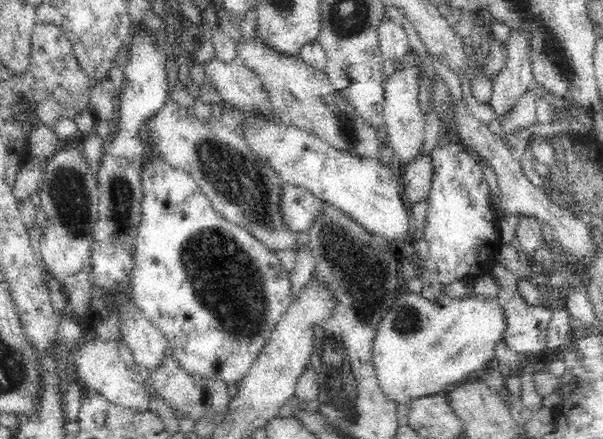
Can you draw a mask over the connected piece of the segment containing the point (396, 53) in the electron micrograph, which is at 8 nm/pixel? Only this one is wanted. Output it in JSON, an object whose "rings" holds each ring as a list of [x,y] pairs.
{"rings":[[[387,16],[379,23],[379,38],[382,56],[386,59],[394,61],[412,53],[408,33],[400,23],[394,22]]]}

